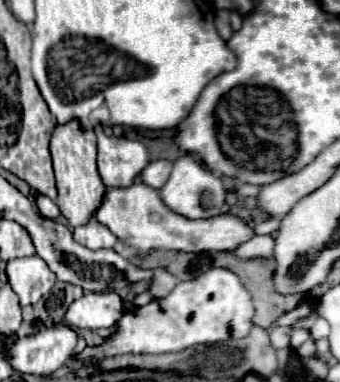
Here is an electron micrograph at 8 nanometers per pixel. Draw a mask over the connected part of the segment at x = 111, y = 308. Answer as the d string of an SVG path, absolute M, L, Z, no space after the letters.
M89 293L73 301L65 311L65 321L79 329L109 329L123 315L117 293Z

